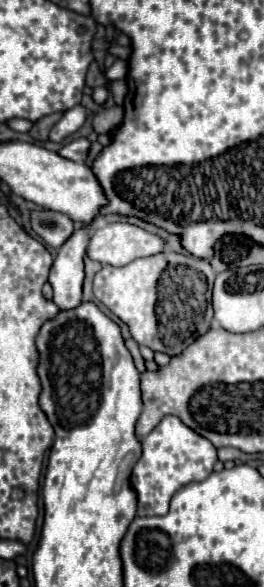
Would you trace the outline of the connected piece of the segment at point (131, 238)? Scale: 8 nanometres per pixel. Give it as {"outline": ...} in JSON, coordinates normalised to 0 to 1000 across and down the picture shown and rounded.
{"outline":[[[409,380],[364,390],[348,400],[326,434],[386,451],[477,451],[523,438],[606,431],[621,411],[598,400],[553,397],[545,390],[492,380]]]}

